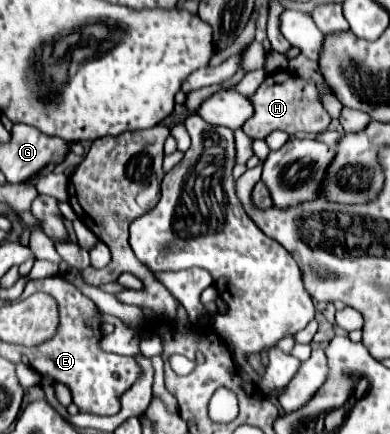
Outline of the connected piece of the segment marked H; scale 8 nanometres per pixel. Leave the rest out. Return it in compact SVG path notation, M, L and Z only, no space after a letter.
M279 71L267 75L265 81L259 85L259 89L251 95L251 105L255 113L243 125L243 131L255 139L265 139L271 131L277 129L287 131L289 135L295 135L297 131L317 135L325 131L331 123L331 117L327 115L327 111L319 101L319 89L291 71Z

